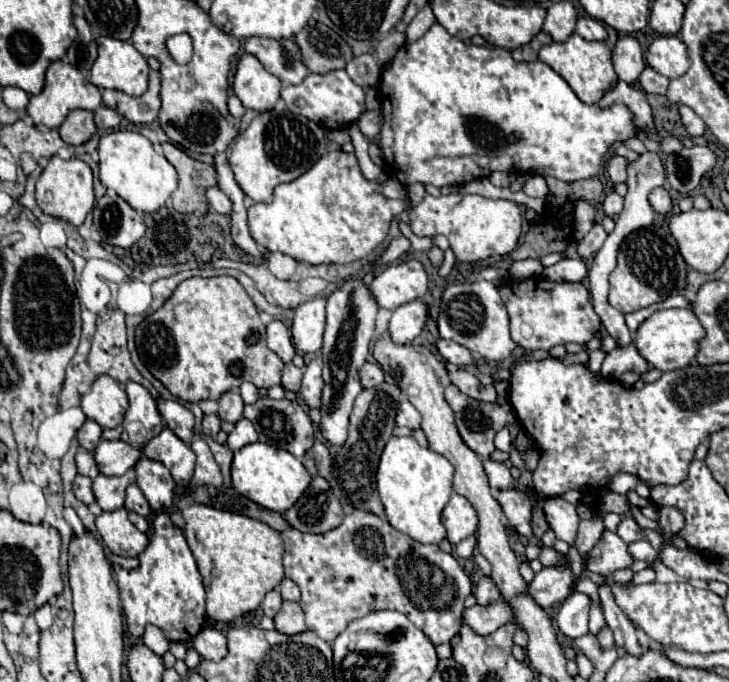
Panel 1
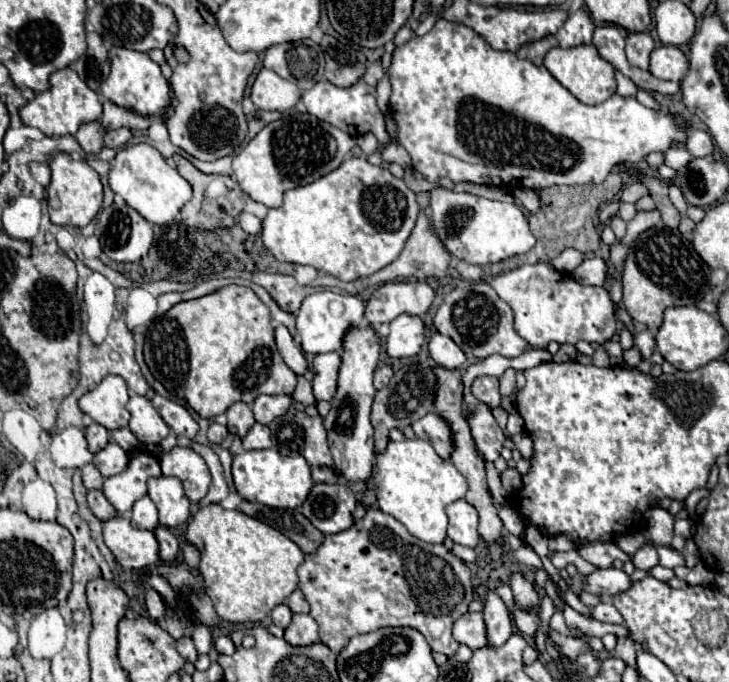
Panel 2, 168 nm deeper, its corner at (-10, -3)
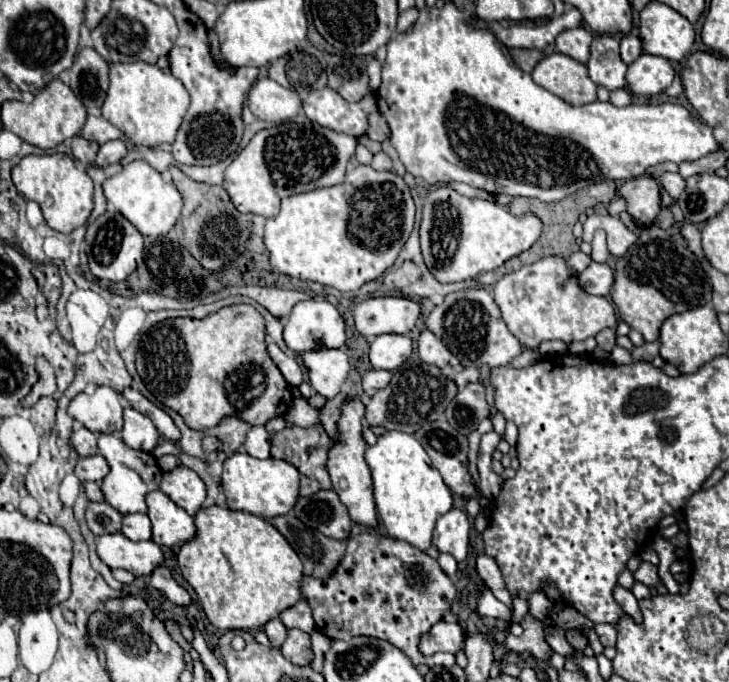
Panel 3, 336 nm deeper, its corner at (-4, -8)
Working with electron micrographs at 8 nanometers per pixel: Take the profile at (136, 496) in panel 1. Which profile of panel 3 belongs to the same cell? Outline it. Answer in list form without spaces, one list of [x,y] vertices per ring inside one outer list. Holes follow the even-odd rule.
[[[125,514],[123,516],[123,528],[121,532],[133,540],[133,542],[139,542],[139,540],[149,540],[151,538],[151,522],[149,522],[149,516],[147,514]]]

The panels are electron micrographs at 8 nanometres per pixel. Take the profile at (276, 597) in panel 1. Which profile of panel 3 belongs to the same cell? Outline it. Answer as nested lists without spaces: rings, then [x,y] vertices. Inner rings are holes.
[[[273,618],[273,620],[269,620],[269,622],[265,624],[265,634],[269,636],[271,644],[273,644],[275,648],[279,648],[279,646],[281,646],[281,642],[285,640],[287,628],[283,626],[283,622],[281,622],[279,618]]]

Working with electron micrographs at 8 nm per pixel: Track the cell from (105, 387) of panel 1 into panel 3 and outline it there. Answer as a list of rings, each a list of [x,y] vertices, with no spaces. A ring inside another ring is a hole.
[[[99,386],[91,396],[77,394],[69,404],[69,416],[97,434],[113,434],[123,426],[121,394],[109,386]]]

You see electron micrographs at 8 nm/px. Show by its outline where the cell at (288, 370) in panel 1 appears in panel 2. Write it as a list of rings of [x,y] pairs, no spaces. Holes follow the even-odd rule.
[[[297,377],[297,387],[295,387],[295,393],[293,393],[293,399],[303,403],[305,407],[309,405],[315,405],[315,397],[313,397],[313,389],[311,389],[311,383],[305,379],[305,377]]]

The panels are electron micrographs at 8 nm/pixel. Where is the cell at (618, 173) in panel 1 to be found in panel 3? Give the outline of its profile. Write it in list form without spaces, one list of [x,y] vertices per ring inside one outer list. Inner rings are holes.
[[[643,174],[639,178],[627,180],[619,192],[627,200],[627,212],[633,216],[635,224],[639,224],[641,228],[651,226],[661,210],[659,184],[651,176]]]

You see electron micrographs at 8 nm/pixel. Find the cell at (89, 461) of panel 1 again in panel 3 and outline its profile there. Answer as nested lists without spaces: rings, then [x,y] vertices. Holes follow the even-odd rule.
[[[83,482],[83,488],[85,488],[85,494],[91,502],[103,502],[103,492],[97,482]]]

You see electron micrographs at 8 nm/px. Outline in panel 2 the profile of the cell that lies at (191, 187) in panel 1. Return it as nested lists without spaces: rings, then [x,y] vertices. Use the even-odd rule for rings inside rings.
[[[173,155],[173,161],[177,165],[177,171],[183,179],[187,179],[193,187],[193,199],[181,209],[181,217],[183,223],[187,227],[199,229],[199,231],[215,231],[215,229],[227,229],[231,225],[235,225],[237,215],[243,211],[245,207],[245,195],[239,189],[239,185],[231,179],[231,177],[223,177],[223,175],[205,175],[201,173],[197,167],[193,167],[185,157],[181,155]]]

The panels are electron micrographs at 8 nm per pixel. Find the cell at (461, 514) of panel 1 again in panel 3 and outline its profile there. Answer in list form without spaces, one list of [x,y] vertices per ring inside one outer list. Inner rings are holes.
[[[451,508],[437,520],[433,544],[437,546],[439,552],[447,552],[457,560],[465,560],[469,550],[469,532],[471,532],[469,516],[459,508]]]

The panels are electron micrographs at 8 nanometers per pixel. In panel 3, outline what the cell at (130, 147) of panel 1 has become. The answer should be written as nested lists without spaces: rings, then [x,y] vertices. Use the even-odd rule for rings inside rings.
[[[133,160],[129,164],[125,164],[121,168],[121,172],[117,172],[115,176],[111,176],[103,182],[103,192],[105,192],[105,198],[129,222],[133,222],[133,226],[137,226],[137,230],[143,236],[167,234],[175,226],[175,222],[183,210],[183,198],[181,198],[179,190],[173,186],[173,182],[165,182],[163,176],[145,160]]]

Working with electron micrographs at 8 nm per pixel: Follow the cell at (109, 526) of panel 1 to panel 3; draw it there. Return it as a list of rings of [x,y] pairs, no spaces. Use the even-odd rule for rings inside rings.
[[[123,532],[103,534],[97,538],[97,554],[111,568],[129,570],[135,576],[147,576],[163,562],[163,552],[153,540],[133,542]]]

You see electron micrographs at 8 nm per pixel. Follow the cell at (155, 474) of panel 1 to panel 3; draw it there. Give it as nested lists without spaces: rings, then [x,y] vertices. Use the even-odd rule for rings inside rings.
[[[153,490],[147,494],[147,508],[153,524],[153,540],[157,544],[175,546],[177,542],[187,542],[189,538],[193,538],[193,516],[189,516],[161,490]]]

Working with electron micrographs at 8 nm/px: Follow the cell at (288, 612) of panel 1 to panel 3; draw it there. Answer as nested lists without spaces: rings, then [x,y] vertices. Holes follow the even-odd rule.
[[[297,628],[295,630],[289,630],[285,642],[281,644],[281,652],[293,664],[299,664],[299,666],[309,664],[311,658],[313,658],[309,634],[303,632],[303,630],[297,630]]]

